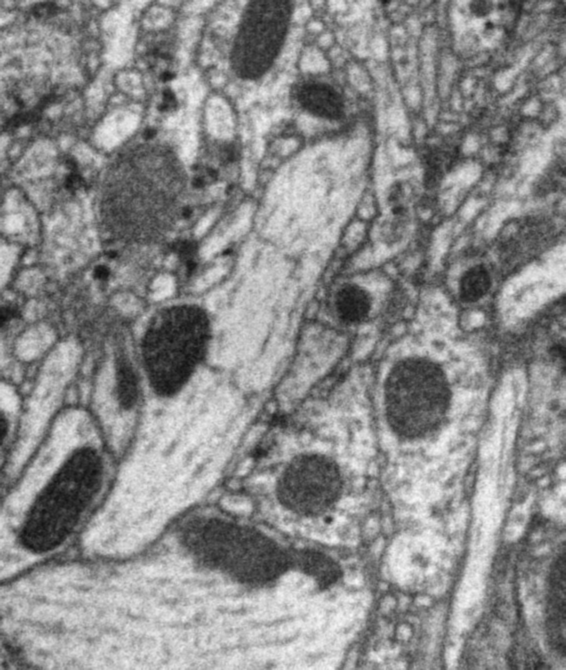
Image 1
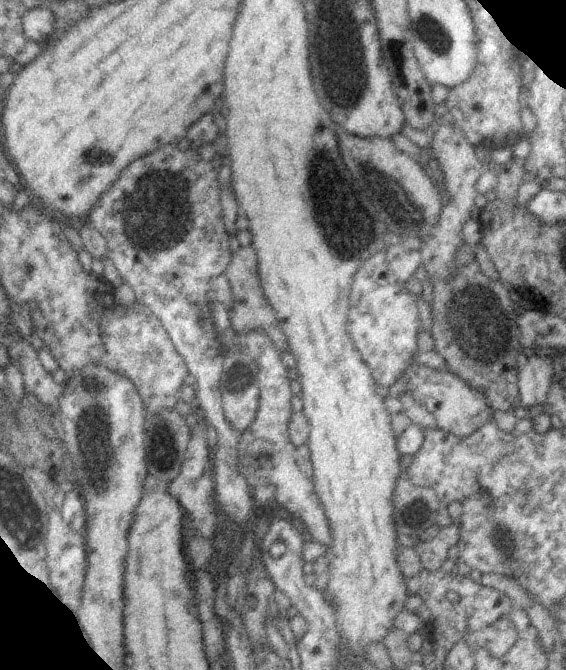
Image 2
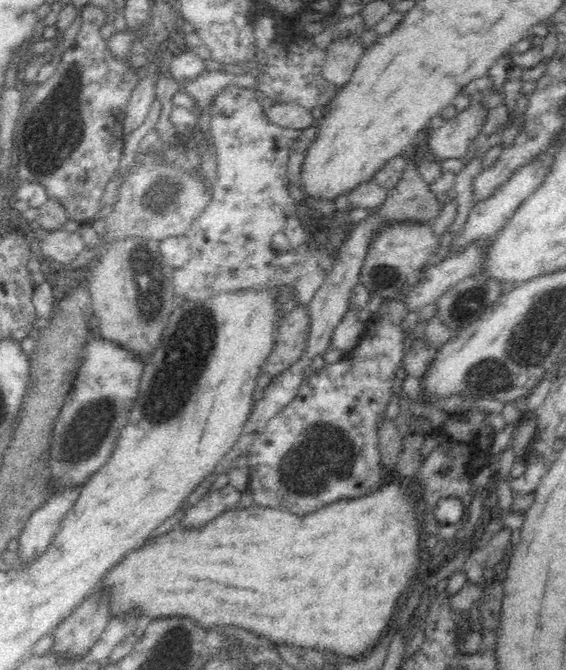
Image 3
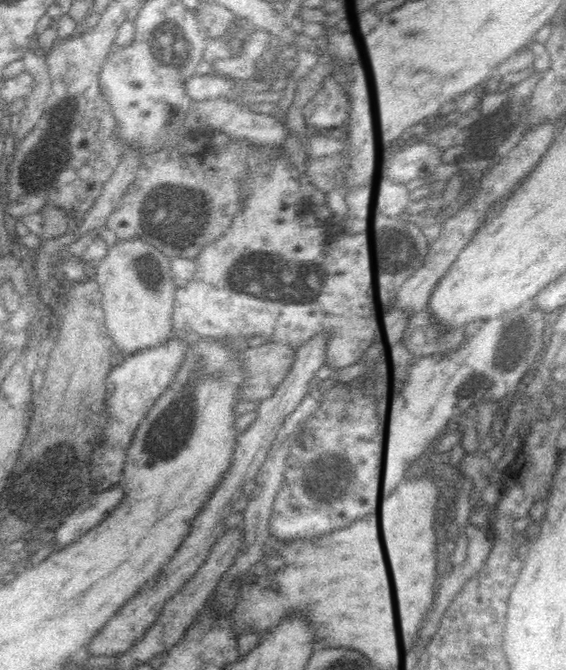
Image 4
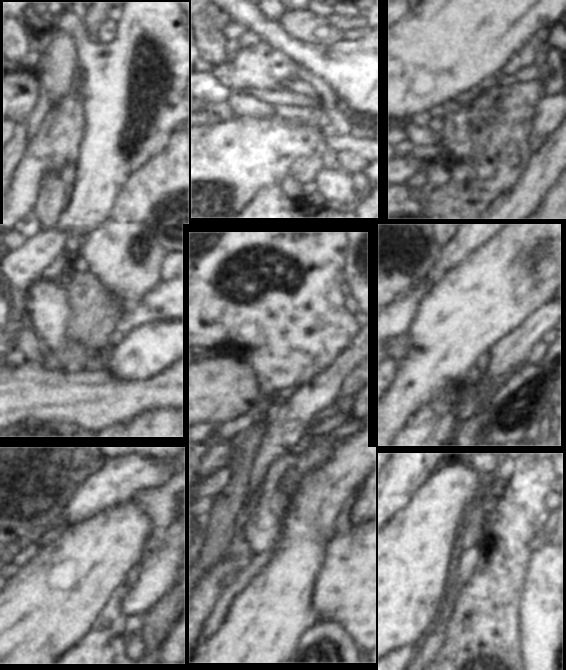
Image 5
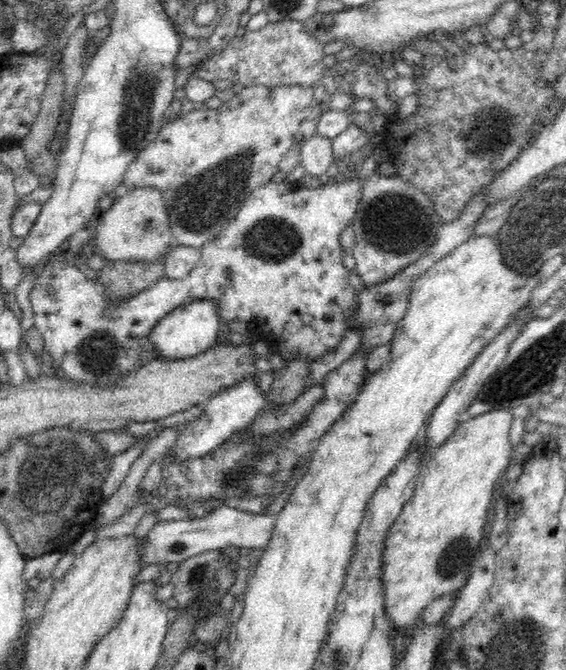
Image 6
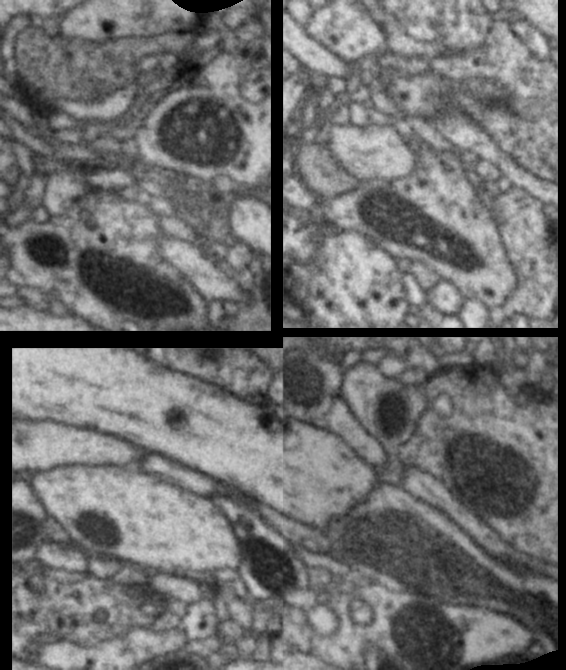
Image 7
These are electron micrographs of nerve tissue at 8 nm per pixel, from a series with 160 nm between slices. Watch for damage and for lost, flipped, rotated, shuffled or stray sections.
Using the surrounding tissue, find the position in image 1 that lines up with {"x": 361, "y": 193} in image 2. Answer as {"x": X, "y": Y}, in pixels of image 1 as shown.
{"x": 143, "y": 363}

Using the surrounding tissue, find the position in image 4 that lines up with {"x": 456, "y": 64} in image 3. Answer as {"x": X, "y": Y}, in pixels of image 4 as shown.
{"x": 441, "y": 77}

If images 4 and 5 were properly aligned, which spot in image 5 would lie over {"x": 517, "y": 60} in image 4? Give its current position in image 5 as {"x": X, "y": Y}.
{"x": 523, "y": 62}

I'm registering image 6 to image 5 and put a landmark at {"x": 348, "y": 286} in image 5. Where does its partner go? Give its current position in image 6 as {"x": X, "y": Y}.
{"x": 356, "y": 262}

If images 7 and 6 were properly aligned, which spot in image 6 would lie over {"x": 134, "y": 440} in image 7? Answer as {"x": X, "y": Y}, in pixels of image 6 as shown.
{"x": 375, "y": 499}

